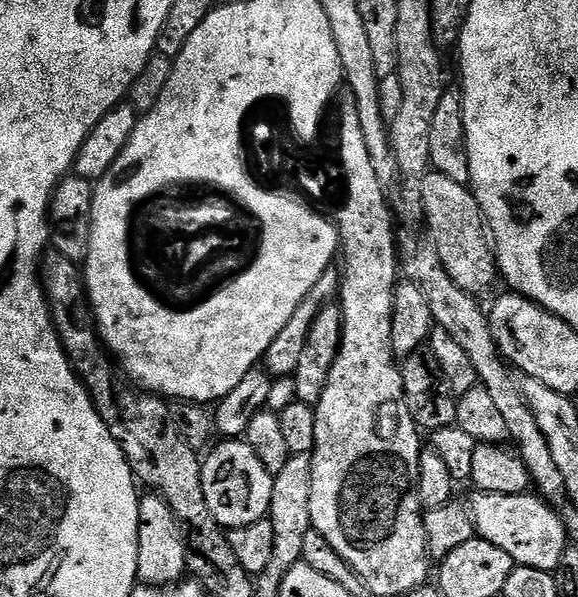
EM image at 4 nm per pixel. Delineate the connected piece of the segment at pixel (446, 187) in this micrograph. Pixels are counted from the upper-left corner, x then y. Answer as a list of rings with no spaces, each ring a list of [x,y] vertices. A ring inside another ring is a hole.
[[[430,171],[421,181],[421,206],[425,212],[423,225],[429,228],[433,240],[431,247],[439,255],[439,263],[443,263],[447,275],[465,293],[481,295],[484,289],[491,288],[493,280],[496,282],[499,277],[497,259],[472,188]]]

